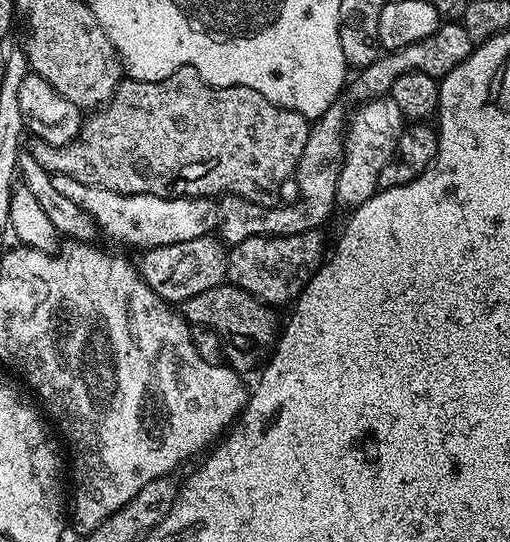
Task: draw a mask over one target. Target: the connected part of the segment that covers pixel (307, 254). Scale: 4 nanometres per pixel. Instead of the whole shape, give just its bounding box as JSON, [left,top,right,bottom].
[227,230,323,305]

